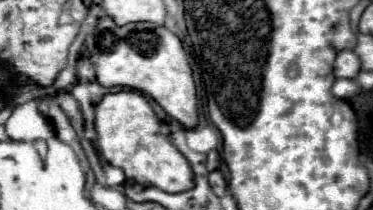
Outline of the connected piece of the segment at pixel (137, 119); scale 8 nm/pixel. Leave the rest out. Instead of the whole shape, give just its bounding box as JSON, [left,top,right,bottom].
[96,90,194,192]

